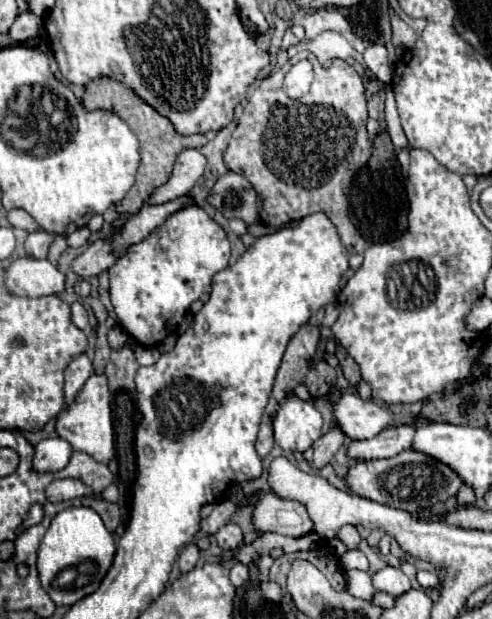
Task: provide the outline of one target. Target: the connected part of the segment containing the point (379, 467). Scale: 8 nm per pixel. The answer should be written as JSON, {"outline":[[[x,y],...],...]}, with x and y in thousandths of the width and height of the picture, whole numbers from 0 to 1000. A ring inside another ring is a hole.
{"outline":[[[821,725],[813,735],[801,735],[793,742],[764,742],[748,748],[724,748],[707,758],[703,787],[715,800],[780,813],[789,819],[805,819],[817,826],[854,826],[870,822],[890,809],[907,809],[911,803],[927,800],[939,774],[902,748],[858,735],[841,725]]]}

